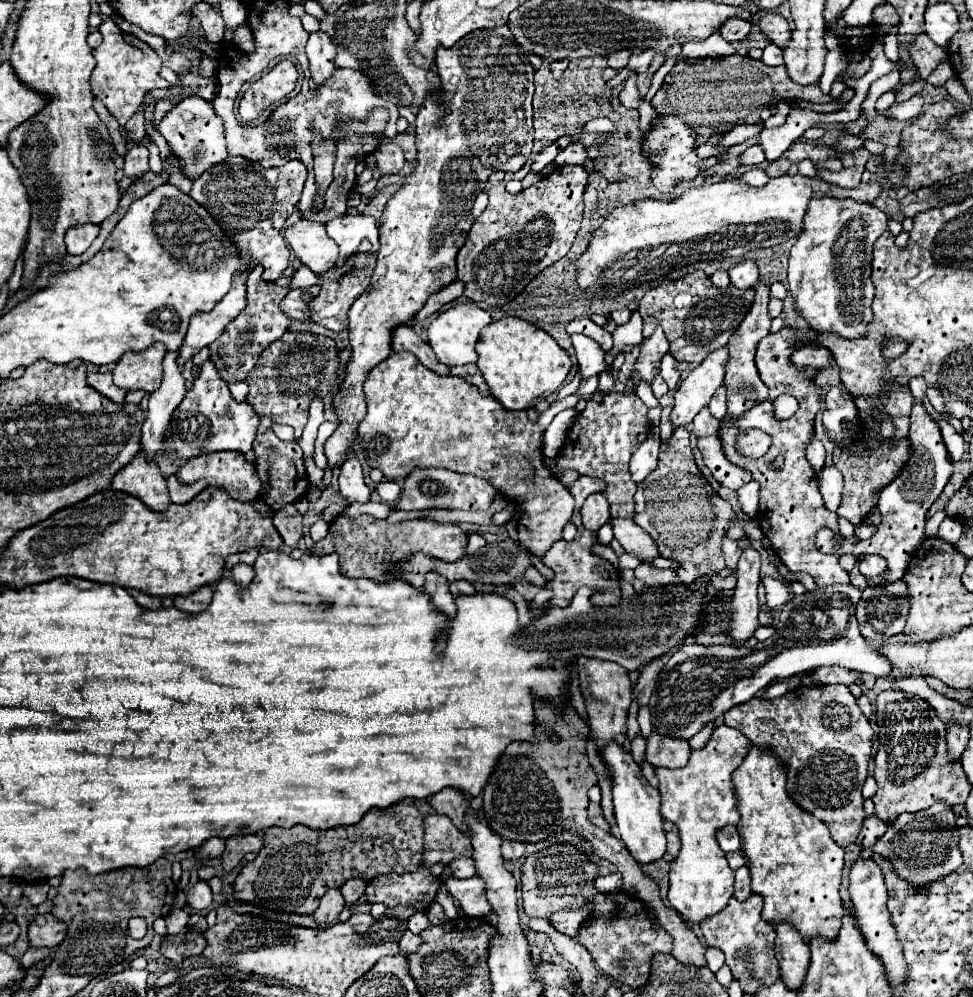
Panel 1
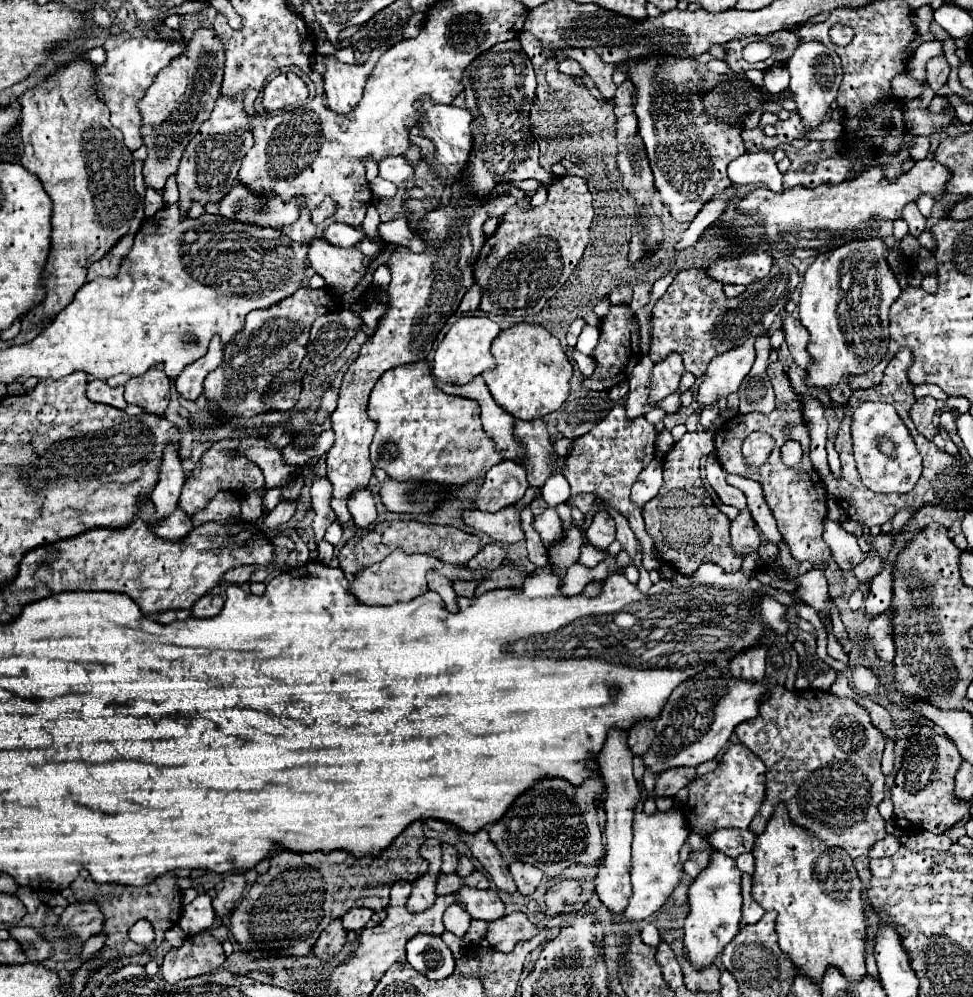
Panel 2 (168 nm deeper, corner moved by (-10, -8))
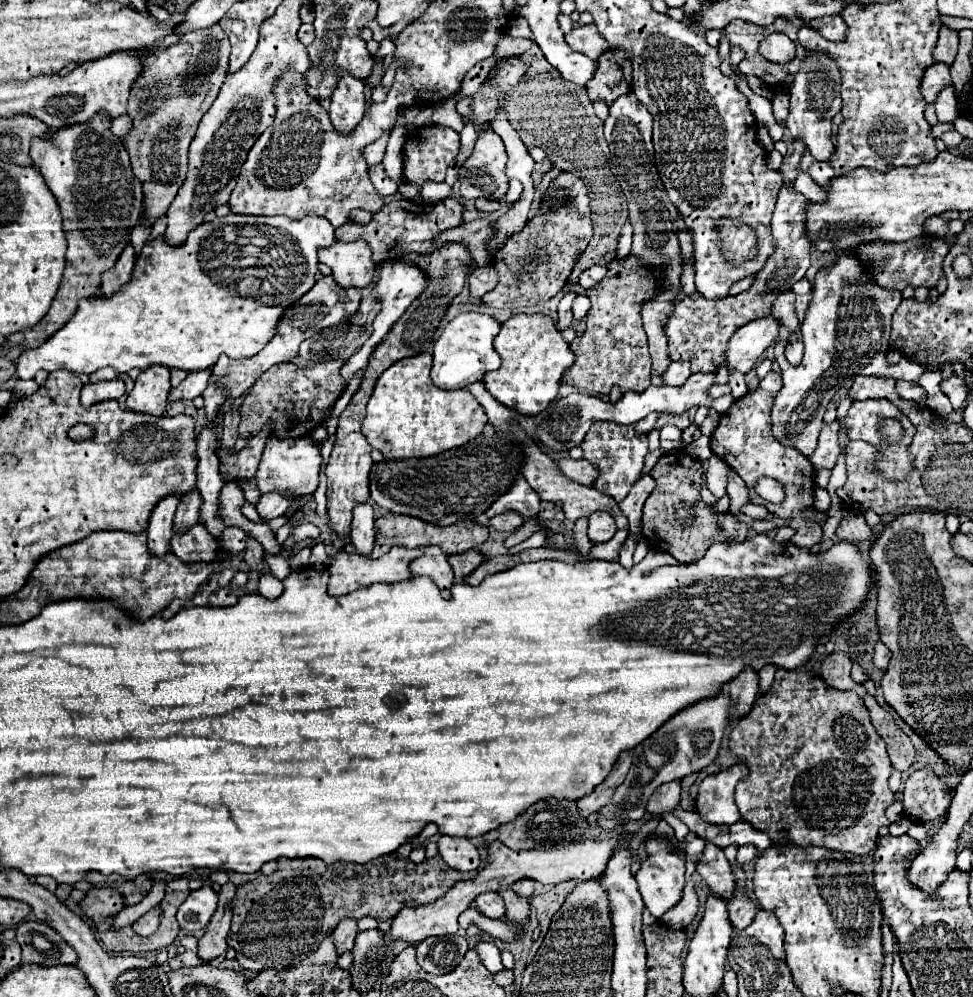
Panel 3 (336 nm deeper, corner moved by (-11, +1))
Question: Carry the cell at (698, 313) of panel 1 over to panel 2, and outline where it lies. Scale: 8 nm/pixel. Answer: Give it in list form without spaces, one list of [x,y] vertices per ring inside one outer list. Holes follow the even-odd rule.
[[[780,259],[772,265],[772,271],[766,279],[752,283],[752,287],[748,287],[742,295],[728,299],[722,291],[722,285],[718,285],[718,281],[710,281],[710,277],[706,277],[706,271],[680,271],[666,293],[654,305],[650,359],[658,363],[670,351],[678,351],[684,359],[686,371],[690,371],[694,377],[702,377],[708,363],[718,353],[734,349],[742,345],[742,341],[770,331],[770,325],[784,309],[798,283],[800,277],[796,267],[788,259]]]

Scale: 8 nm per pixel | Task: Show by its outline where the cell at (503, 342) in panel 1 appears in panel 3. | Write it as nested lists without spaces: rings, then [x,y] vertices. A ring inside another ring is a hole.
[[[515,314],[505,324],[493,342],[503,364],[499,370],[485,374],[487,392],[507,408],[517,410],[523,416],[535,416],[543,412],[559,392],[563,372],[573,364],[575,354],[561,338],[555,322],[545,314]]]

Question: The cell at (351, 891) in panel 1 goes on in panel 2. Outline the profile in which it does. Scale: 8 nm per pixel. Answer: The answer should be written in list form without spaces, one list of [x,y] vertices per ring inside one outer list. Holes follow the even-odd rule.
[[[354,907],[354,909],[350,909],[342,917],[344,929],[346,931],[360,931],[360,929],[366,927],[366,923],[370,921],[370,917],[372,917],[372,911],[370,909],[366,909],[366,907]]]

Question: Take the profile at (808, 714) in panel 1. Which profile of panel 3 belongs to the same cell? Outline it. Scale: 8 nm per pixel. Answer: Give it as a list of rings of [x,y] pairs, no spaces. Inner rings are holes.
[[[777,670],[771,690],[765,696],[759,696],[751,714],[733,726],[729,734],[729,752],[749,770],[735,788],[735,804],[741,820],[749,822],[755,830],[767,832],[779,848],[783,844],[801,848],[823,846],[865,856],[877,846],[877,830],[891,824],[885,810],[895,802],[893,792],[887,786],[893,768],[885,744],[873,728],[863,700],[853,690],[828,686],[817,673]]]

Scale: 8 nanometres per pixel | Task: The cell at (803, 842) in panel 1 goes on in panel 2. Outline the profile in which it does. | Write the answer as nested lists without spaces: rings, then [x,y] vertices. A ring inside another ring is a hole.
[[[784,805],[774,809],[766,829],[756,837],[754,843],[754,857],[756,857],[756,871],[752,875],[754,887],[752,895],[762,905],[762,909],[774,909],[778,913],[776,919],[776,933],[780,949],[792,959],[792,963],[806,973],[808,977],[820,981],[826,967],[838,967],[850,981],[860,981],[866,975],[864,965],[864,929],[866,917],[862,909],[862,883],[858,879],[856,867],[852,859],[846,855],[844,849],[828,847],[818,841],[818,837],[810,837],[806,829],[798,829],[798,825],[790,823]]]

